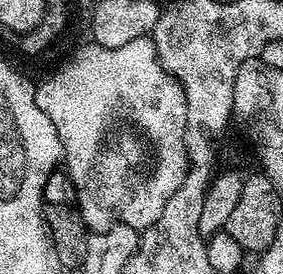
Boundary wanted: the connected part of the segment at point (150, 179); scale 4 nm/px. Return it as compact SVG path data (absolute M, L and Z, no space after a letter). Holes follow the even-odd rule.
M147 37L137 39L136 41L128 41L128 45L120 45L120 49L108 49L93 41L87 43L87 47L80 48L55 75L50 75L42 84L40 82L37 84L34 99L40 105L40 109L44 109L44 113L48 113L52 125L56 125L56 133L62 142L64 171L66 167L67 173L70 174L68 177L69 182L71 184L130 183L128 187L126 185L110 187L110 197L108 197L108 227L114 226L114 217L122 217L124 225L145 229L152 226L158 220L160 213L164 213L164 205L168 205L172 193L176 193L176 189L180 189L180 185L186 176L188 160L186 158L186 102L184 101L184 89L180 89L178 82L162 68L162 62L156 53L156 45L153 38ZM118 189L128 189L126 197L122 197L120 203L118 203L118 197L120 197Z

